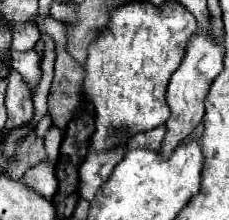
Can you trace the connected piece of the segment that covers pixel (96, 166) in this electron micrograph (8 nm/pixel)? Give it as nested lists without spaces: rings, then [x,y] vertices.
[[[114,148],[108,152],[88,152],[78,169],[81,198],[92,202],[100,186],[108,180],[114,166],[124,158],[124,148]]]

